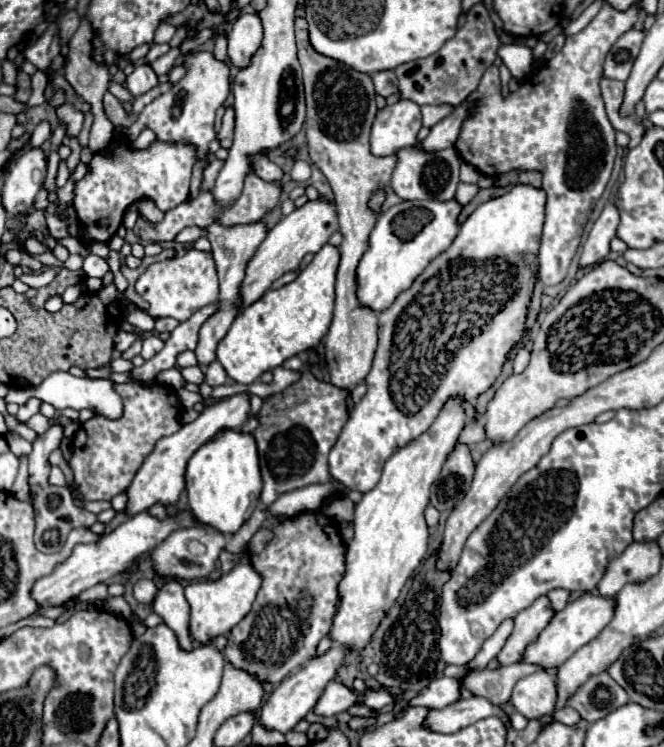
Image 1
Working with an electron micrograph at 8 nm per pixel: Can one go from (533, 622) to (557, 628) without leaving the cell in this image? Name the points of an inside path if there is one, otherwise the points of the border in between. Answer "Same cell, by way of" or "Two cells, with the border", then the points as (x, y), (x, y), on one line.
Two cells, with the border (520, 663), (526, 647), (539, 637), (539, 634), (547, 627), (551, 618), (556, 614)

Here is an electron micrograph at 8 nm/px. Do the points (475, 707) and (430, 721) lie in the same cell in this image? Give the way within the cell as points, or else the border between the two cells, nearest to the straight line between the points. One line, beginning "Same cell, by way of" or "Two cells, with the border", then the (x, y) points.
Same cell, by way of (469, 713)

